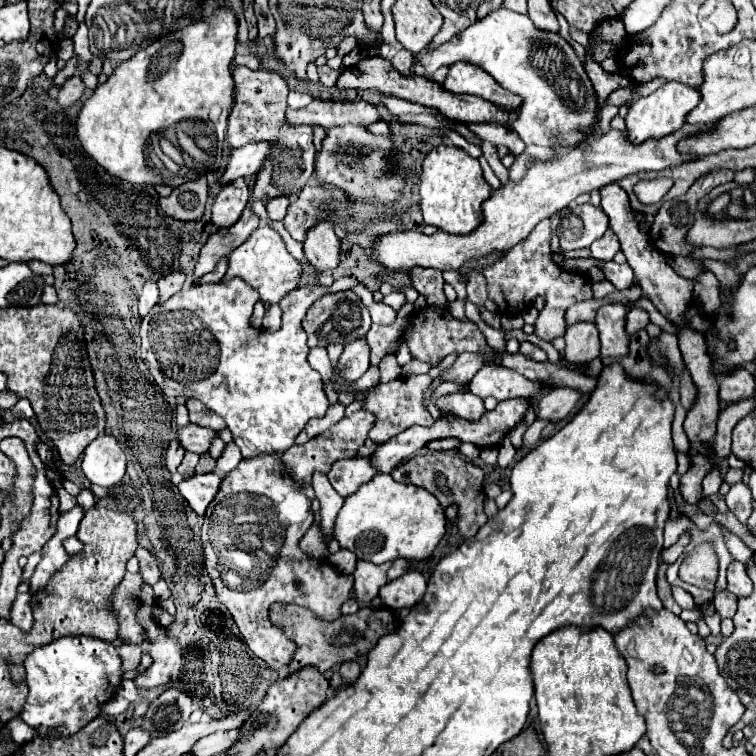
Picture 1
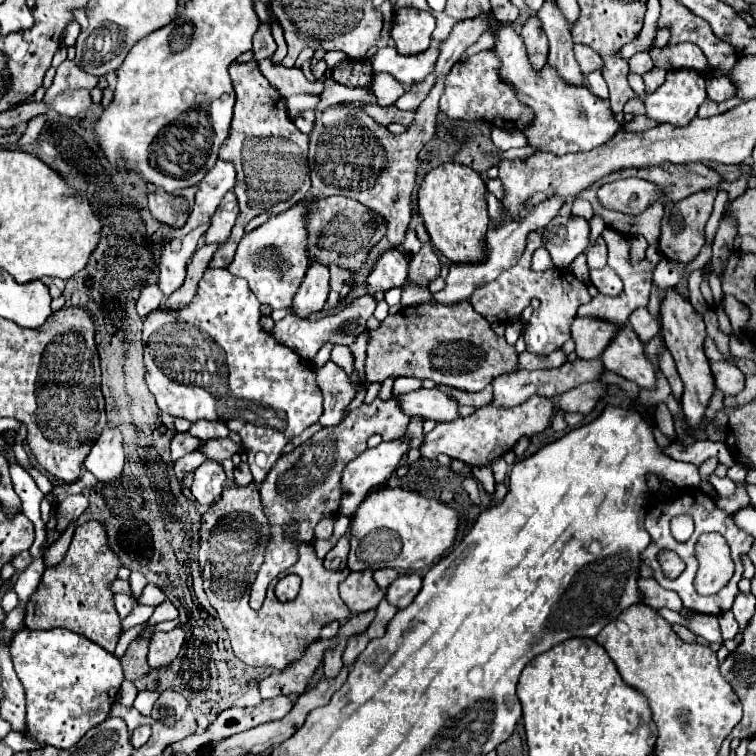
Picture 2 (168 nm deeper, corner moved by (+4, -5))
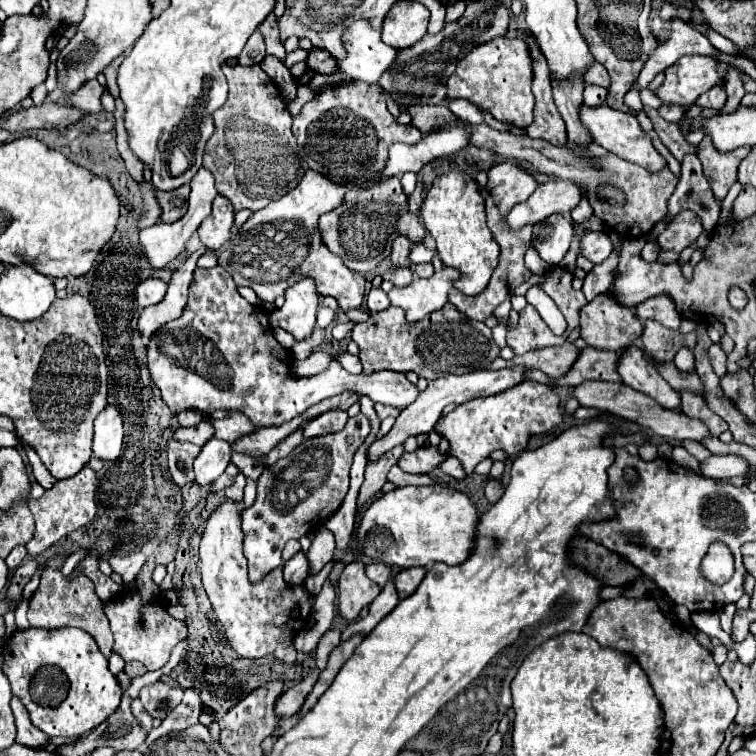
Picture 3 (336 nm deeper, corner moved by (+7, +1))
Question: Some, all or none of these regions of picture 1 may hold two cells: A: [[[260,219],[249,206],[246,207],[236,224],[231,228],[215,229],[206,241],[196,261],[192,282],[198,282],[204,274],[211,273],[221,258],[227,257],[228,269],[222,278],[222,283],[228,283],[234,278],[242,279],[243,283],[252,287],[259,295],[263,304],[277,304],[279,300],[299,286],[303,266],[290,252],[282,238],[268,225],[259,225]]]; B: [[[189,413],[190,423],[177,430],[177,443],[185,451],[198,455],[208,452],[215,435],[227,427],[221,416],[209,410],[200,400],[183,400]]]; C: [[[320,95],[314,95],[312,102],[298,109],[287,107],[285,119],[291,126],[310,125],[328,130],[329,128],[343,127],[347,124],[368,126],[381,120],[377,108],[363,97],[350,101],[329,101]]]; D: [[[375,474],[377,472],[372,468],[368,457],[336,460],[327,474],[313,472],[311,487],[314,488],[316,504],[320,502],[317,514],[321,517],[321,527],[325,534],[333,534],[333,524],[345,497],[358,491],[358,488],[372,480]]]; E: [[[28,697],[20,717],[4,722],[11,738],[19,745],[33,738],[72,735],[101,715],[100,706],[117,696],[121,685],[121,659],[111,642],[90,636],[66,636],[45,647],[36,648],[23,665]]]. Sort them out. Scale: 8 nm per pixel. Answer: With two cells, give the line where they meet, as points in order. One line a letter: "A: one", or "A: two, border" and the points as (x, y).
A: two, border (259, 225), (243, 241), (228, 257)
B: two, border (190, 423), (197, 423), (208, 427), (216, 433)
C: one
D: two, border (327, 474), (326, 477), (329, 483), (344, 497)
E: two, border (18, 717), (31, 725), (38, 732), (39, 736)

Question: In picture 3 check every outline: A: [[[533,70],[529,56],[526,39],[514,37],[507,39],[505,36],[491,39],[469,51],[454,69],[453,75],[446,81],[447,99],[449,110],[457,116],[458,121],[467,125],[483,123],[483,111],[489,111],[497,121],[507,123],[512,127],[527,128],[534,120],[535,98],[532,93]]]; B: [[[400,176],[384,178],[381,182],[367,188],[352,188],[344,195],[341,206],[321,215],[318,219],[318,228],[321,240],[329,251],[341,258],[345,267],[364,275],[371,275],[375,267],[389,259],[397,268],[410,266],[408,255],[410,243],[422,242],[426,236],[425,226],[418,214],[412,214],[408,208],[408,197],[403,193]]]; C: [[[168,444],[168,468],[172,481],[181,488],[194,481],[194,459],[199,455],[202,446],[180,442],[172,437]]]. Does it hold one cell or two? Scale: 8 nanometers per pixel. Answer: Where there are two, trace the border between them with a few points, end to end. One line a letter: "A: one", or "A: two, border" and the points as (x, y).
A: two, border (447, 103), (454, 98), (461, 97), (473, 102), (481, 109)
B: two, border (410, 242), (400, 233), (391, 242), (390, 257)
C: one

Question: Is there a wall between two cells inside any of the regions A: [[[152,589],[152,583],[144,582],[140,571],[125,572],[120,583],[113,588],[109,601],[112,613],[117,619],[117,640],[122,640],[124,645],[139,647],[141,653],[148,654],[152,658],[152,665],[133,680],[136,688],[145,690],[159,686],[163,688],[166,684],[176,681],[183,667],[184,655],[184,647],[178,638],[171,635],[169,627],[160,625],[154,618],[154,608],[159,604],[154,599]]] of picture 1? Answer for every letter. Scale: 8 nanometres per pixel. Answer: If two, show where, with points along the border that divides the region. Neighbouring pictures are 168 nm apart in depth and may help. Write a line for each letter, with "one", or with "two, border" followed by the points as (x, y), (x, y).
A: one

